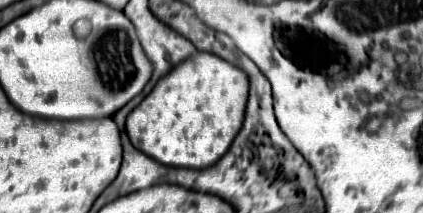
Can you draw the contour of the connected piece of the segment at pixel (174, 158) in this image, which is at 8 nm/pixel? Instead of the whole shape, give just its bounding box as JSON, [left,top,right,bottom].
[125,51,247,169]

